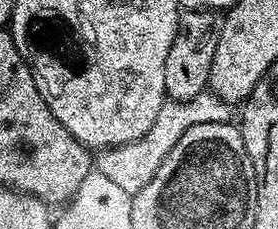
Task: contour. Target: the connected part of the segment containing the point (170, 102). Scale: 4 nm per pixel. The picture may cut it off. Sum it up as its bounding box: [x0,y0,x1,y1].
[95,90,234,196]

